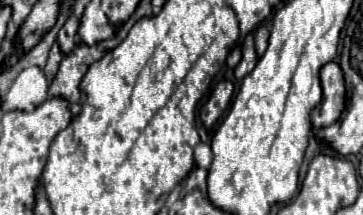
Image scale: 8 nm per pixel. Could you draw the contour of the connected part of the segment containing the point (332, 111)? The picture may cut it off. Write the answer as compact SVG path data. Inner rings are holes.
M332 61L332 63L326 63L322 67L320 83L322 83L324 95L322 95L320 105L312 111L314 129L332 125L338 119L338 115L344 107L344 97L346 97L346 85L344 85L342 69L338 63Z

